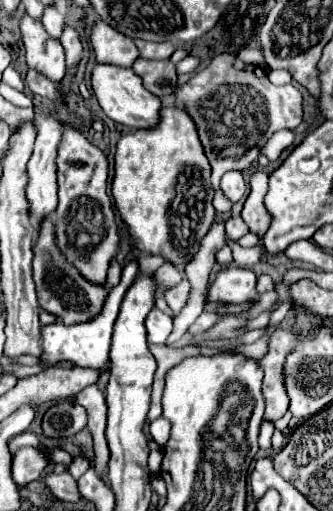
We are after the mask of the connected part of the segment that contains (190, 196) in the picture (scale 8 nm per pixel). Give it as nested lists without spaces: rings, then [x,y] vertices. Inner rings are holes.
[[[162,107],[158,127],[134,129],[120,137],[114,163],[116,173],[112,181],[112,195],[122,221],[130,229],[134,245],[146,253],[162,255],[166,261],[182,269],[198,251],[198,245],[208,233],[208,227],[212,225],[216,215],[216,209],[212,207],[214,189],[210,185],[210,163],[198,139],[196,123],[192,123],[192,117],[188,115],[188,111],[184,111],[184,107]]]

